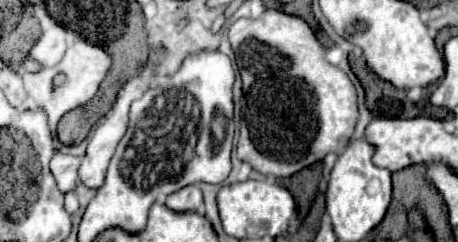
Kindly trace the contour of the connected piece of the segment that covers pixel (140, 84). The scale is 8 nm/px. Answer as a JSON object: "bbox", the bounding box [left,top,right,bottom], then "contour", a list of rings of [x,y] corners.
{"bbox":[80,68,152,188],"contour":[[[144,68],[140,76],[128,80],[128,82],[120,88],[118,98],[116,98],[116,104],[112,106],[112,110],[110,110],[104,118],[100,118],[100,122],[94,126],[92,136],[90,136],[90,142],[88,142],[86,156],[84,156],[82,164],[80,164],[80,180],[84,182],[84,186],[88,186],[88,188],[100,188],[100,186],[102,186],[104,176],[106,176],[108,162],[110,162],[110,158],[112,158],[112,154],[114,154],[114,150],[116,150],[120,138],[122,138],[124,132],[126,132],[130,104],[132,104],[132,100],[136,100],[138,96],[142,96],[142,92],[148,88],[148,80],[150,80],[150,76],[152,76],[152,70],[150,70],[150,68]]]}

